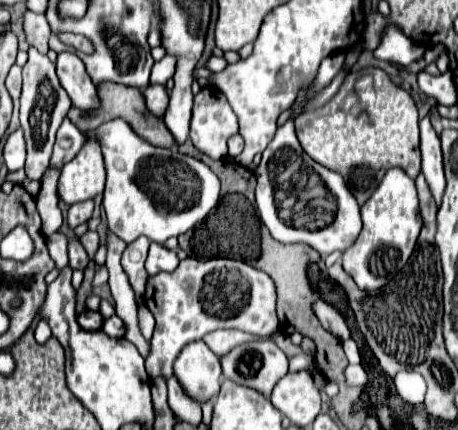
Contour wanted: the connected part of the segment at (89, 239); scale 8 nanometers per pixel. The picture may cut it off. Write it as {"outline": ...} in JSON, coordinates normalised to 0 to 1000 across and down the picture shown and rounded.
{"outline":[[[188,540],[188,544],[175,553],[175,563],[179,563],[183,581],[192,586],[197,605],[205,605],[205,591],[210,591],[210,581],[214,581],[214,572],[218,572],[218,549],[214,549],[214,540]]]}

